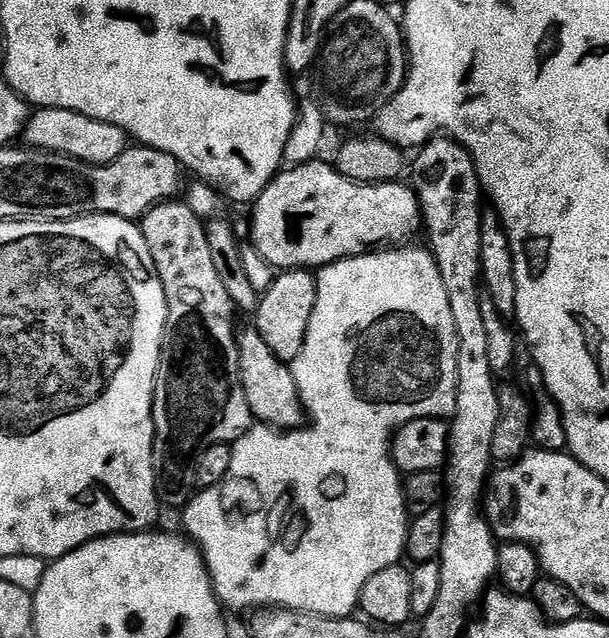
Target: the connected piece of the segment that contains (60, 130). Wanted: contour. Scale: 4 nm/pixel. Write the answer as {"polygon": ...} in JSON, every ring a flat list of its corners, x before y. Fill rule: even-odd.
{"polygon":[[37,108,36,111,26,119,23,129,23,140,30,148,37,148,40,152,64,152,65,155,82,160,88,164,110,164,115,162,125,153,127,137,125,132,114,124,99,122,90,116,84,116,71,110,59,110,58,108]]}

